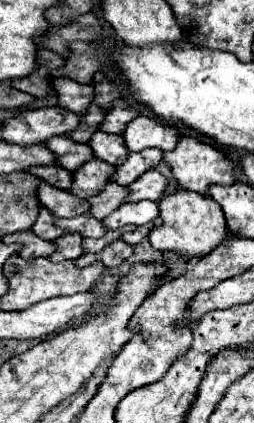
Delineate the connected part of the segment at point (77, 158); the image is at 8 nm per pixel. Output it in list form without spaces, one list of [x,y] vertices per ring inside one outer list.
[[[60,135],[60,137],[50,137],[48,141],[44,141],[44,147],[48,147],[54,157],[56,157],[56,165],[76,171],[82,163],[86,163],[88,159],[94,157],[92,149],[88,145],[70,141],[70,137]]]

